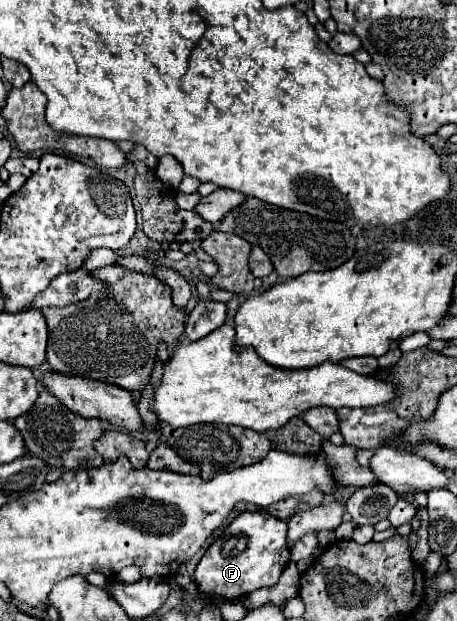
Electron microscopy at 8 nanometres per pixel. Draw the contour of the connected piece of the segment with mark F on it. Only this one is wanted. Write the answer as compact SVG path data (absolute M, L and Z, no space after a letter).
M268 511L240 513L200 559L194 573L198 587L212 597L232 601L242 599L260 587L276 585L290 559L290 553L286 549L288 521L290 519L276 519L274 515L268 515Z

